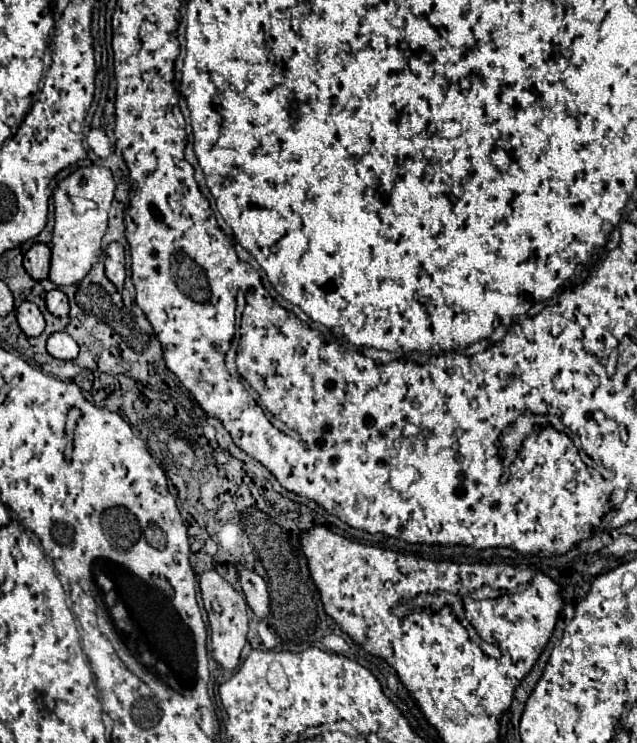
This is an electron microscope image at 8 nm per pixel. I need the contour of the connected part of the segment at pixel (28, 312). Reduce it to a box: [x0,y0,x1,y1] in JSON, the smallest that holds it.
[16,301,44,337]

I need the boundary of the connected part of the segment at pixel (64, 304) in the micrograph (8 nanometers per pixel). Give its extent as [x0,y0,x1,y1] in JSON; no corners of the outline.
[46,289,70,317]

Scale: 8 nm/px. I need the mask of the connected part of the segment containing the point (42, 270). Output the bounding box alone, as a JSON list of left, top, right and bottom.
[24,243,50,281]

